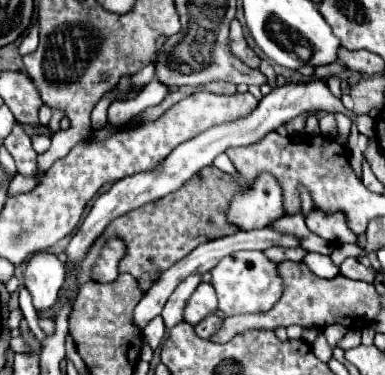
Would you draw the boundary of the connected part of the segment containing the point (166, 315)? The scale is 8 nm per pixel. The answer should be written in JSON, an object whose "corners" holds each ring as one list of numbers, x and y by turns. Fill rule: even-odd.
{"corners":[[192,275,186,281,182,281,174,293,170,295,170,299,164,305,162,311,162,319,166,325,166,331,170,331,172,327,176,327,182,321,182,313,184,313,184,305,188,303,188,297,192,297,192,293,196,291,196,287,200,285,200,275]]}

